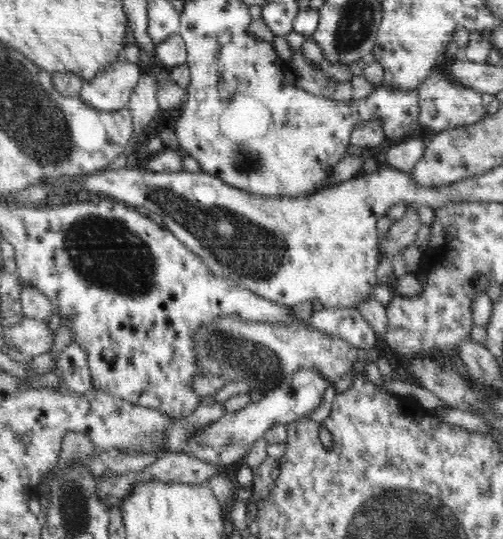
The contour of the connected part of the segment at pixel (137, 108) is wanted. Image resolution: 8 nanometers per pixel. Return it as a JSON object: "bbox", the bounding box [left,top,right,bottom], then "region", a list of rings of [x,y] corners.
{"bbox":[127,74,159,136],"region":[[[143,74],[138,81],[133,93],[130,95],[130,101],[127,109],[133,116],[134,131],[139,136],[143,130],[153,121],[159,106],[156,100],[155,76],[153,74]]]}

